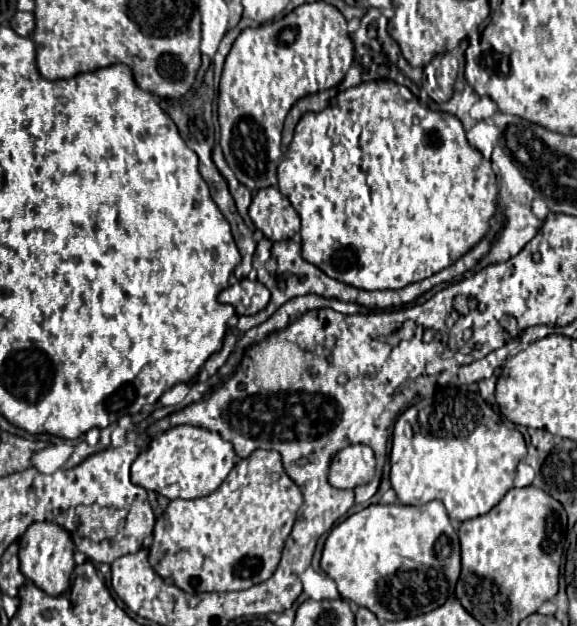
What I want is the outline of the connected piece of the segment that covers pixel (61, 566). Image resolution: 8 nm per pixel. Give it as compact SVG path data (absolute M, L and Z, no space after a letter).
M35 522L19 540L21 572L25 574L27 580L35 582L49 596L59 596L69 588L69 578L75 568L73 554L75 544L71 540L71 534L53 522Z

